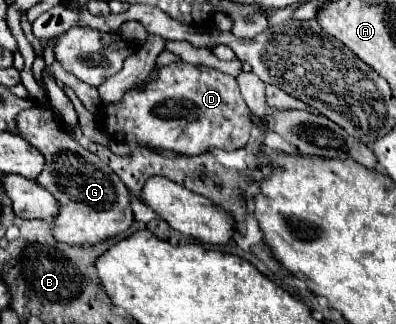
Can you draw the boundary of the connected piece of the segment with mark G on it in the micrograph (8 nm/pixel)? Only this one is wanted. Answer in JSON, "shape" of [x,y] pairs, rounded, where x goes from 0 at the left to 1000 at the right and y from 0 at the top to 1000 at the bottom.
{"shape":[[[76,333],[45,358],[45,414],[96,457],[111,488],[111,525],[91,549],[101,574],[126,586],[152,630],[136,685],[136,735],[167,753],[253,753],[328,704],[338,685],[323,580],[308,556],[227,463],[207,457],[152,383],[141,352],[121,333]]]}

